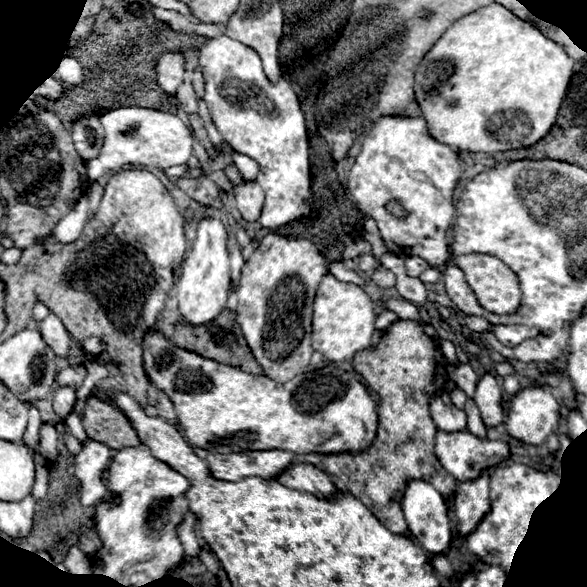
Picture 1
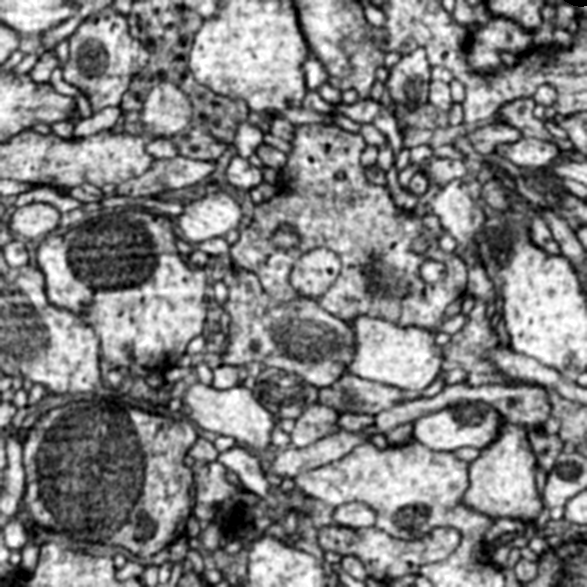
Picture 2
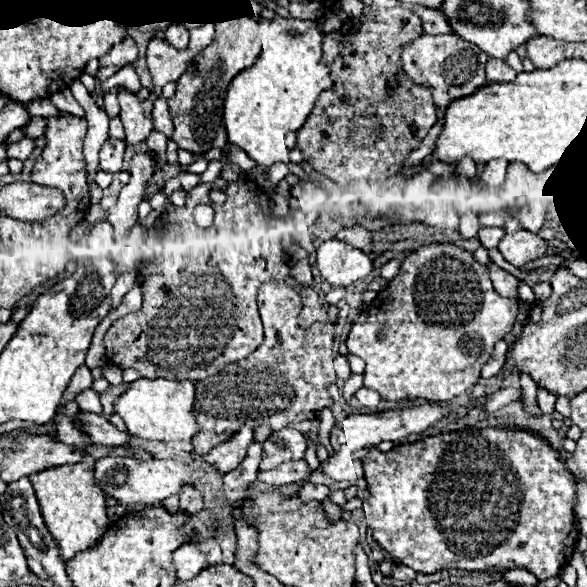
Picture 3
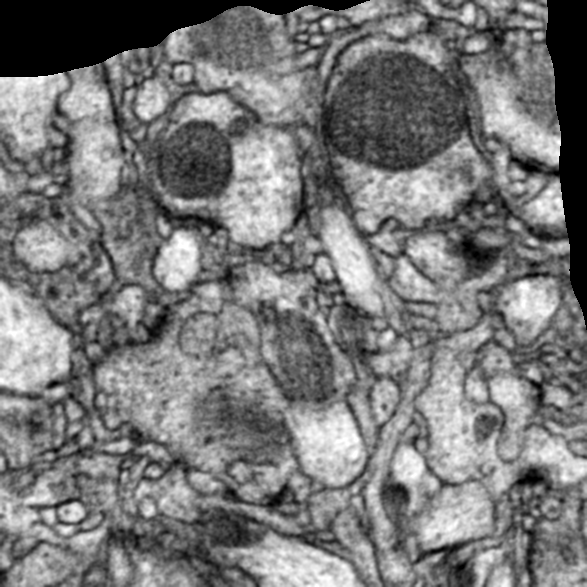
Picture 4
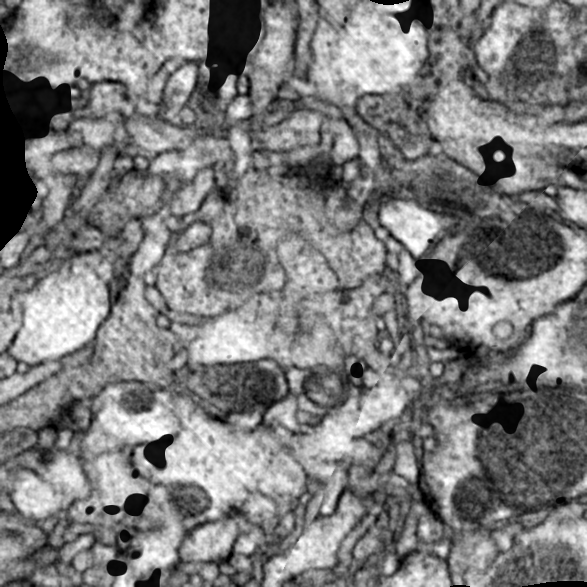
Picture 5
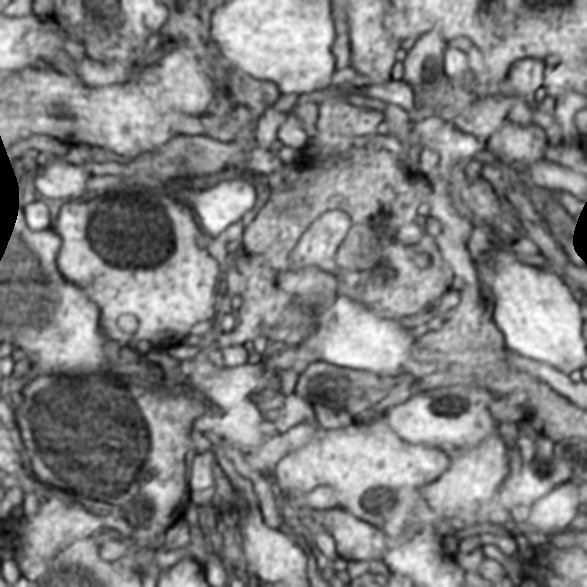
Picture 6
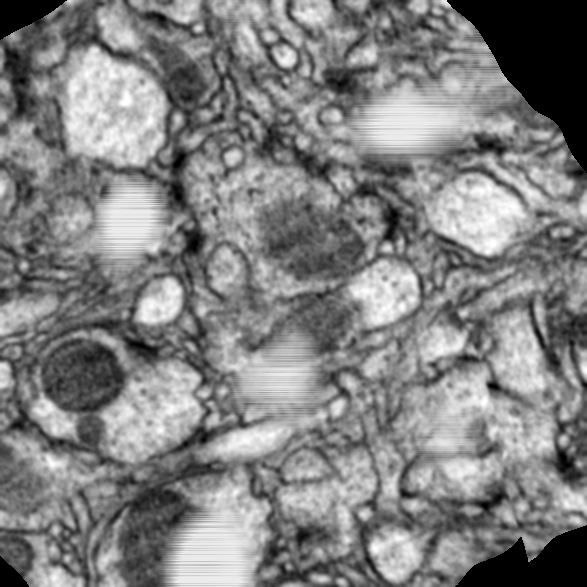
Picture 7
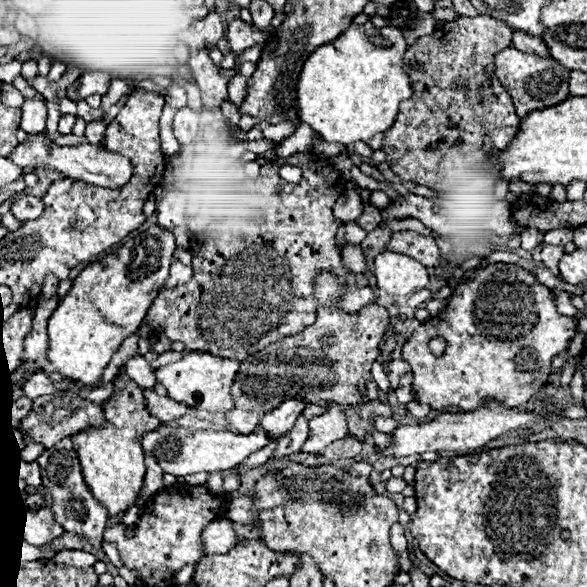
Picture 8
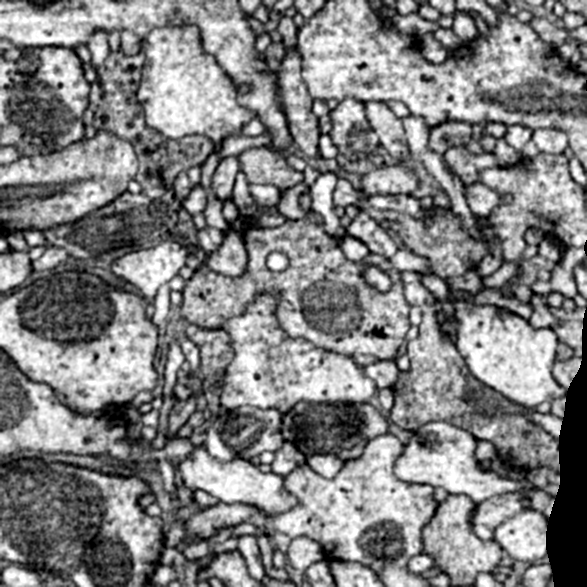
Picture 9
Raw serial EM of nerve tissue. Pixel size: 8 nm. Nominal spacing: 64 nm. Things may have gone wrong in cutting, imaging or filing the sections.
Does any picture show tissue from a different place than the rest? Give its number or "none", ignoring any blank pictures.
1

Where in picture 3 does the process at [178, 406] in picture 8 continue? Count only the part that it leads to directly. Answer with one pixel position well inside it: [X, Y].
[100, 428]

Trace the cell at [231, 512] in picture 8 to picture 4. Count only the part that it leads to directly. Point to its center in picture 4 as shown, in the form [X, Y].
[449, 266]

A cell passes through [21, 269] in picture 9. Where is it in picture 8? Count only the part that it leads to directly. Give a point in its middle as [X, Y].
[585, 264]

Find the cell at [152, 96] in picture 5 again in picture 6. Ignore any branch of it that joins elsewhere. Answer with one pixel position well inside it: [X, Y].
[474, 57]

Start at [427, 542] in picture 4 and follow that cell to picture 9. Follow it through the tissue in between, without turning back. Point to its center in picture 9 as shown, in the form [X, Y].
[458, 553]

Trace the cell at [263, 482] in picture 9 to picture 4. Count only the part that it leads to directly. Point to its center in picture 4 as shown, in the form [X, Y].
[352, 265]

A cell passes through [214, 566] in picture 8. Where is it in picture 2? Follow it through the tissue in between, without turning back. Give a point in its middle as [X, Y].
[387, 559]

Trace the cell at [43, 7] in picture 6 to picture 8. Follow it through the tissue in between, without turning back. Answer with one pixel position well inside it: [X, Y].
[581, 84]

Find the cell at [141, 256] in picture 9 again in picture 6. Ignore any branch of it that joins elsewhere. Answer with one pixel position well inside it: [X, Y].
[222, 206]

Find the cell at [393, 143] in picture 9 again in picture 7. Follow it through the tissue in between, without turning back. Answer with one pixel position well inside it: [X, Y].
[282, 53]

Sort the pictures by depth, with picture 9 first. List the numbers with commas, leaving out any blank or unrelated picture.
9, 5, 6, 2, 4, 7, 3, 8

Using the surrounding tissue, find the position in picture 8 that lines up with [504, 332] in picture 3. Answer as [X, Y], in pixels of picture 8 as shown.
[560, 351]

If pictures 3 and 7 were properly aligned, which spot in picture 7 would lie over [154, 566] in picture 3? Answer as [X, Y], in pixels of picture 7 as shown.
[478, 421]

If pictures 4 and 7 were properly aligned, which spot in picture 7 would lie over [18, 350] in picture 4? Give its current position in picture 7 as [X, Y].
[122, 111]

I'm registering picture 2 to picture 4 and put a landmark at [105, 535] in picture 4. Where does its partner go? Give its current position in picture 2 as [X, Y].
[471, 125]

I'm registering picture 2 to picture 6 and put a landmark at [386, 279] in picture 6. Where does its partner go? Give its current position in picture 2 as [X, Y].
[404, 299]

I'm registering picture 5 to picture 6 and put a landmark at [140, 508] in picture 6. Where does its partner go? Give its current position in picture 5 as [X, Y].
[469, 498]

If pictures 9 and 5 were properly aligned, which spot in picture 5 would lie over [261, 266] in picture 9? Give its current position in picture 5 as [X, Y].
[306, 226]

